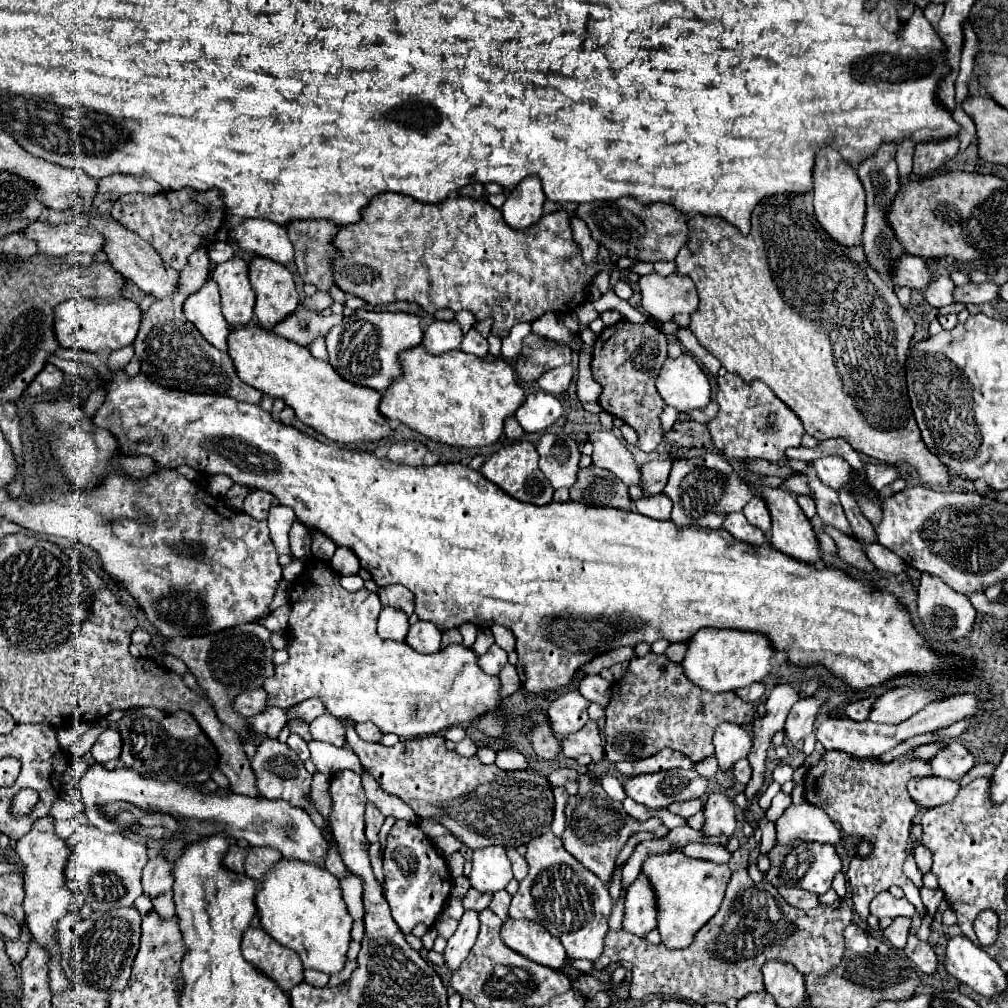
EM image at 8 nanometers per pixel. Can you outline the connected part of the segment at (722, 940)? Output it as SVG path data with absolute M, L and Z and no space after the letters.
M747 870L731 874L727 892L719 912L695 934L691 946L669 950L663 944L649 944L645 938L633 936L625 930L609 930L605 948L599 960L593 962L595 970L603 970L609 962L627 960L633 964L631 998L645 1000L651 996L687 998L693 1004L727 1002L729 998L743 998L751 992L763 990L761 966L767 960L791 962L801 974L825 976L835 968L845 952L843 930L851 922L853 910L845 900L833 904L819 904L813 910L797 910L789 906L767 882L753 882Z

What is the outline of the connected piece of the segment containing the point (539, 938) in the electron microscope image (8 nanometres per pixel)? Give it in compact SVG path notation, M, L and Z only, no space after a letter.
M507 918L501 928L501 938L511 950L519 952L521 956L527 956L537 964L549 968L563 968L567 960L565 948L559 938L551 936L537 922Z

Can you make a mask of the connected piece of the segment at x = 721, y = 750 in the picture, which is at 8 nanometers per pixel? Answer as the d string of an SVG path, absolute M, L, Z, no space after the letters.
M723 722L715 728L713 734L713 746L715 746L715 758L719 762L719 768L723 772L731 770L731 764L735 764L741 758L747 758L747 752L751 748L751 736L745 728L737 724Z

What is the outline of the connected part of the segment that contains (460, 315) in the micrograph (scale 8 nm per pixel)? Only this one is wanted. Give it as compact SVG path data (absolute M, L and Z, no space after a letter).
M461 310L461 312L457 312L457 314L455 314L455 320L459 322L459 326L461 326L463 332L471 330L473 324L475 324L475 316L473 316L469 310Z

